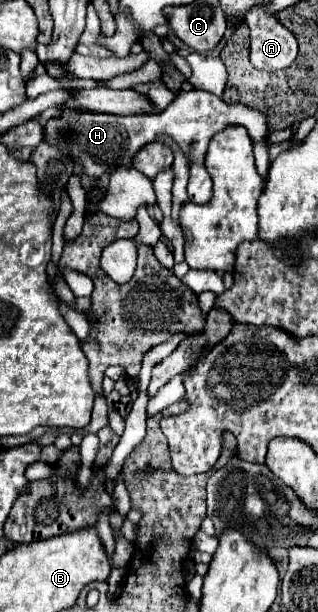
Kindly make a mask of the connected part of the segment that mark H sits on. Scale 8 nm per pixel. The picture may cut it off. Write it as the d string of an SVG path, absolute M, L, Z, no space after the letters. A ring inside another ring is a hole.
M181 91L177 95L177 99L169 105L169 109L165 109L161 115L105 115L105 113L65 109L59 119L53 119L47 123L47 141L57 145L67 155L71 155L75 159L75 163L91 179L99 179L105 171L109 171L109 173L115 171L119 167L119 163L131 165L131 159L137 149L155 141L159 133L167 133L169 137L173 137L177 141L177 145L183 151L191 153L191 177L189 177L189 185L187 185L191 201L207 203L213 197L213 189L211 189L211 179L209 179L209 173L205 171L203 159L205 159L207 145L209 145L211 137L217 131L223 131L227 125L241 125L249 131L259 175L267 177L267 171L269 171L269 143L267 143L269 121L267 121L267 117L261 111L249 109L241 103L225 103L223 99L219 99L217 95L207 93L207 91L187 91L187 93ZM63 127L71 127L75 145L67 143L61 137L59 131Z

